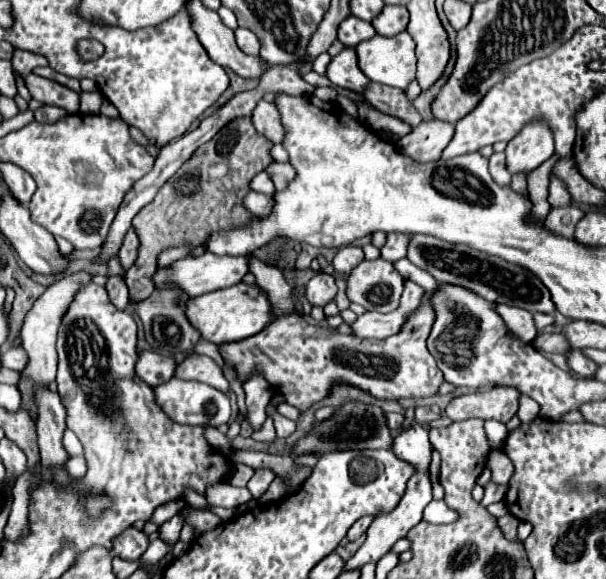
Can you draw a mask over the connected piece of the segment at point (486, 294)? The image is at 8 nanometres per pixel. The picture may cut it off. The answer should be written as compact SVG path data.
M413 235L409 251L407 251L407 259L413 265L417 265L419 269L429 271L439 283L461 285L491 303L505 303L505 305L513 305L519 309L527 309L531 313L535 313L535 311L553 313L555 311L551 293L547 291L547 287L541 283L541 279L535 273L531 273L529 269L523 269L519 265L507 263L501 257L493 257L485 251L471 249L467 245L447 243L443 239L431 237L431 235Z

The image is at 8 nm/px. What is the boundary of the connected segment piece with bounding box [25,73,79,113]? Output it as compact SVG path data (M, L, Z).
M35 73L25 77L27 89L31 93L33 99L37 99L39 103L47 103L47 105L57 105L63 107L67 113L77 113L79 111L79 95L55 81L43 79Z

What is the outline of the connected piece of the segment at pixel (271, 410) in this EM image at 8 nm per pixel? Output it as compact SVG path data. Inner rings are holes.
M273 405L267 407L267 415L275 421L275 433L277 433L277 439L285 439L289 437L293 431L295 431L295 421L287 419L287 417L281 417Z

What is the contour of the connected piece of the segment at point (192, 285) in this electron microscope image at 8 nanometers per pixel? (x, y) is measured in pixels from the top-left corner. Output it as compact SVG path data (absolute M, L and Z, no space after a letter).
M205 251L201 257L185 257L185 259L175 261L171 265L171 269L169 267L157 269L153 283L155 283L155 287L167 287L167 283L171 281L175 287L183 289L191 297L197 297L197 295L211 293L211 291L217 291L223 287L231 287L231 285L243 281L243 277L247 273L249 273L249 257L219 257L219 255Z

